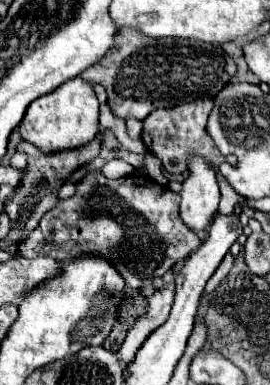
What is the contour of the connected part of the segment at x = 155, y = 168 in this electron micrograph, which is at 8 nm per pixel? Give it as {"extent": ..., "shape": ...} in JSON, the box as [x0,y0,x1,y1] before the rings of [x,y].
{"extent":[144,153,168,186],"shape":[[[147,153],[144,157],[144,166],[147,175],[150,178],[153,178],[155,182],[166,186],[168,184],[168,179],[164,176],[163,172],[161,171],[162,162],[156,157],[153,156],[151,153]]]}

